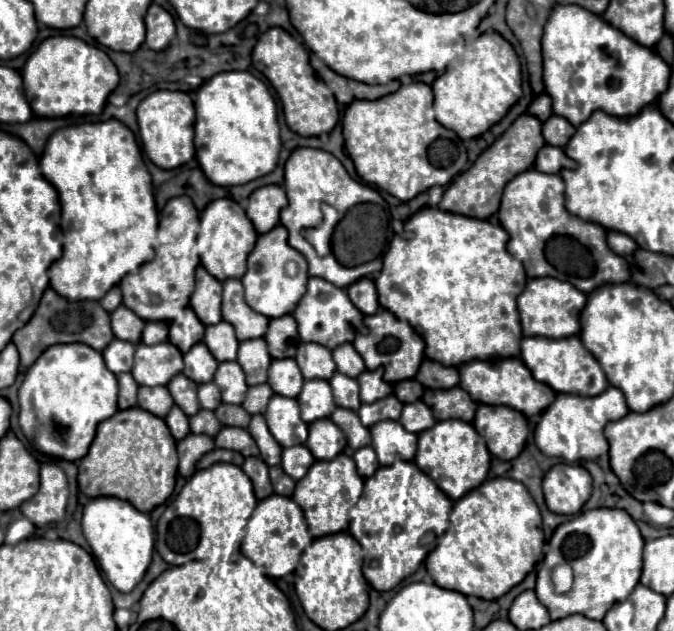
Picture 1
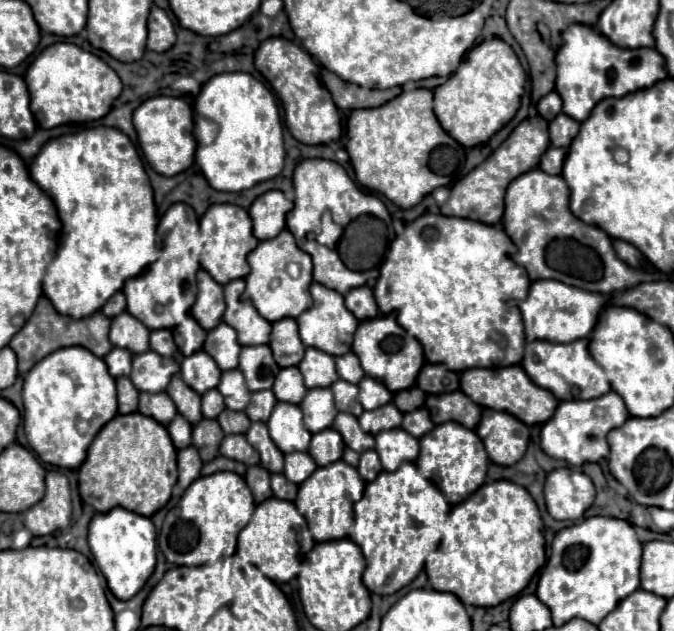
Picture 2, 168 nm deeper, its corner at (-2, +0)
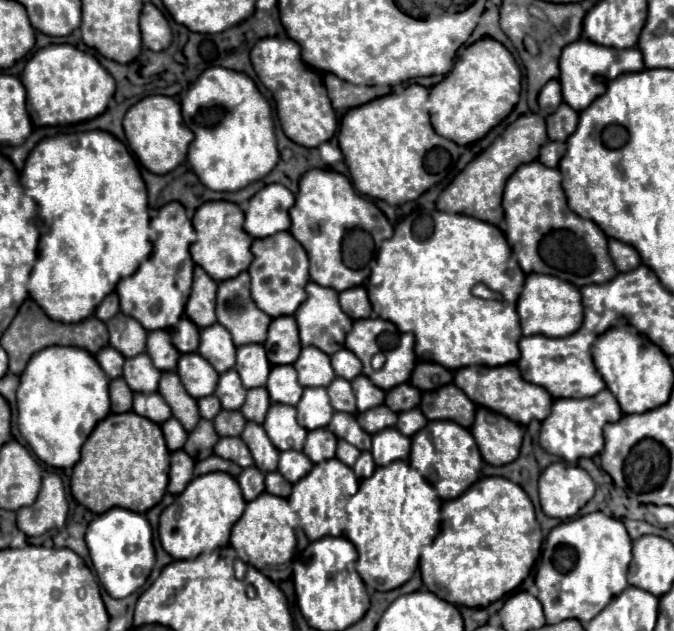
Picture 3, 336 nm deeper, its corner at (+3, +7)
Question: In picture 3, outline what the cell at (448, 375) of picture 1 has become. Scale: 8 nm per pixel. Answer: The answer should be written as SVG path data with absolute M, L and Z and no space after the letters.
M418 362L410 380L410 384L420 390L436 390L450 382L452 382L452 372L434 362Z

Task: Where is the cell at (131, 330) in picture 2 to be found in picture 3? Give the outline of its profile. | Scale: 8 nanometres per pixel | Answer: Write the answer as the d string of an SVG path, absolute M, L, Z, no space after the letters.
M122 312L116 314L112 320L106 322L110 332L110 346L116 348L122 356L138 356L146 348L146 330L140 322L124 316Z

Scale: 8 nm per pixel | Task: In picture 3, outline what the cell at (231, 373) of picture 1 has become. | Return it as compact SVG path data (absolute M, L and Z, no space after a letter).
M228 370L228 372L220 374L218 388L216 388L214 394L222 402L222 408L240 410L240 406L244 404L244 398L246 398L246 388L242 386L242 380L240 380L238 372Z

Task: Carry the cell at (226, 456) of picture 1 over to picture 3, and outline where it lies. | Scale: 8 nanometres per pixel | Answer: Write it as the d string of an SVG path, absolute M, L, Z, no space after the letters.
M210 456L206 460L196 462L194 476L202 476L202 474L208 474L208 472L228 472L230 476L236 478L242 472L242 468L238 464L232 464L230 460L220 458L220 456Z

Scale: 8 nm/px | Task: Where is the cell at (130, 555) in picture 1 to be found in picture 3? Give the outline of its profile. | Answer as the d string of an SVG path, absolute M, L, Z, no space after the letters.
M112 508L104 514L94 516L86 532L86 544L98 580L112 598L126 598L136 592L148 580L156 562L152 546L152 528L148 518L126 508Z

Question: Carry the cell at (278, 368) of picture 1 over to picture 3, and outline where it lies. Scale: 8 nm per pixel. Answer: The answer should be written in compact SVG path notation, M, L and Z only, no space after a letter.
M272 366L272 372L266 382L268 394L272 396L272 402L296 406L302 396L302 386L296 380L296 370L292 366Z

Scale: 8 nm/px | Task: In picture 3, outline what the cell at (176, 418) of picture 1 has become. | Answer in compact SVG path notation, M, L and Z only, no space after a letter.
M176 418L166 420L160 428L164 432L164 438L166 438L166 444L168 444L168 450L170 452L180 450L184 446L184 440L188 438L188 434L186 434L186 430L182 428L182 424Z

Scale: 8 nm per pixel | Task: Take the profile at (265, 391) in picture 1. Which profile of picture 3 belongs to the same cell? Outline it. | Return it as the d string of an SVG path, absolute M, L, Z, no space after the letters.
M252 388L248 390L246 402L240 408L240 412L244 414L246 420L252 420L256 424L262 424L266 418L266 412L270 408L270 396L266 388Z

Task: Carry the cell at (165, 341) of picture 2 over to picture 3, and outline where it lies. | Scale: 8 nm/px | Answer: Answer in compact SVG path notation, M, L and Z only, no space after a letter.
M166 330L148 332L146 352L148 352L148 356L152 356L152 362L162 372L174 372L176 370L176 360L180 356L180 352L176 352L176 348L170 340L170 334Z

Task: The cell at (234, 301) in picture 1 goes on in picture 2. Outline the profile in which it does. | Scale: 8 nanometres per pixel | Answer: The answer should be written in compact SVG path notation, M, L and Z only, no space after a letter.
M235 279L225 285L225 315L223 321L229 323L237 331L237 341L241 345L265 345L269 343L271 323L261 319L257 309L249 301L241 301L241 293L245 291L245 281Z

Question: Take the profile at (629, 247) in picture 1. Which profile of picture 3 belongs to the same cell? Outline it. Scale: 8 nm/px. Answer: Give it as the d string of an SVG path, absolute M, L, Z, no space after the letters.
M608 240L608 250L618 272L630 272L632 268L640 266L640 256L632 246L618 240Z

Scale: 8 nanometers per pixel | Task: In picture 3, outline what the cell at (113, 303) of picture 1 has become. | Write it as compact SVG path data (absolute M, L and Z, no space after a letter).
M112 292L112 294L108 294L108 296L104 298L104 302L98 306L98 310L96 310L96 318L108 322L108 320L110 320L112 316L116 316L118 312L120 312L120 302L118 302L116 292Z

